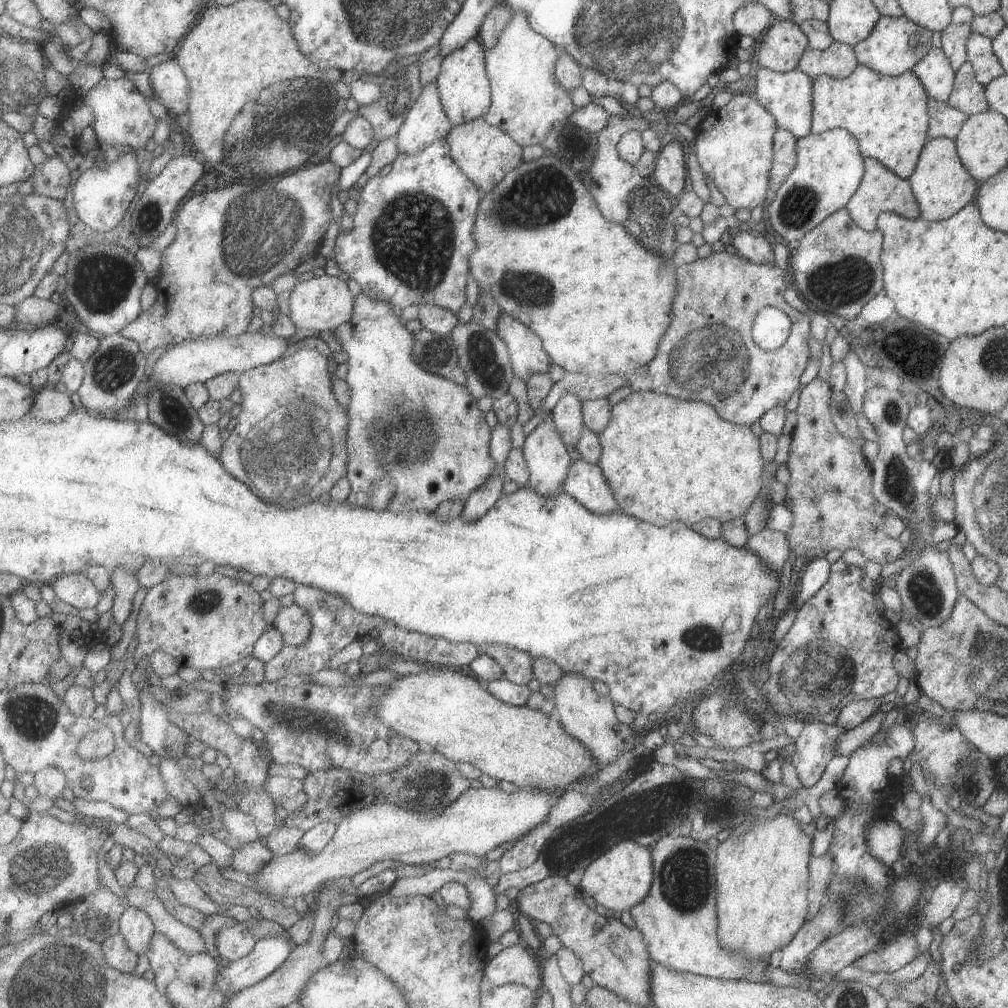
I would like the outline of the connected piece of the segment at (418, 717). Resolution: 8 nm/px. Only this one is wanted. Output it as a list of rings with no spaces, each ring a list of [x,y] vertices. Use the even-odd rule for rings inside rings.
[[[442,666],[415,674],[399,676],[387,683],[387,694],[383,694],[378,708],[378,718],[393,728],[402,737],[408,737],[421,744],[429,744],[453,763],[468,763],[476,767],[483,775],[497,782],[507,781],[516,789],[536,789],[549,793],[563,793],[576,788],[580,778],[588,778],[599,770],[585,746],[569,737],[563,731],[556,717],[544,709],[533,710],[526,705],[517,707],[503,703],[496,695],[489,694],[479,686],[479,680],[473,680],[460,672],[445,670]]]

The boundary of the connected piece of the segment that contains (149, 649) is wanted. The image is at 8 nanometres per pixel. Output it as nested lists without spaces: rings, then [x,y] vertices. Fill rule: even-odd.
[[[197,572],[192,576],[171,575],[168,580],[149,589],[142,602],[136,619],[139,642],[132,662],[138,662],[143,656],[162,651],[175,658],[181,666],[187,665],[189,669],[197,671],[236,666],[253,655],[257,642],[269,629],[269,624],[263,616],[265,600],[259,593],[251,583],[223,574],[204,576]]]

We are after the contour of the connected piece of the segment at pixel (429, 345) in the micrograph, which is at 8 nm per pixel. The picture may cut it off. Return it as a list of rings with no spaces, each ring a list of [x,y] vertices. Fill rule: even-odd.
[[[424,328],[414,336],[413,356],[415,356],[415,362],[421,364],[427,372],[443,376],[458,386],[465,387],[467,378],[465,378],[465,372],[459,368],[455,346],[451,338],[438,336]]]

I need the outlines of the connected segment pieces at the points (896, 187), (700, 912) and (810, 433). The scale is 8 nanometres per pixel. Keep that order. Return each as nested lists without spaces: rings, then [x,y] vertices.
[[[870,157],[863,160],[864,172],[859,187],[844,207],[853,223],[862,230],[876,230],[876,221],[881,212],[888,211],[905,219],[920,217],[917,202],[911,193],[911,186],[907,179],[901,179],[890,172],[881,162]]]
[[[676,832],[659,838],[648,848],[652,863],[652,882],[648,894],[628,909],[634,921],[634,928],[641,932],[647,955],[651,961],[680,972],[692,973],[703,977],[736,980],[751,983],[764,983],[764,970],[769,965],[769,957],[753,963],[744,955],[729,953],[718,946],[716,940],[716,881],[714,850],[708,848],[705,841],[684,838]]]
[[[817,377],[809,384],[801,388],[799,402],[795,409],[798,414],[797,422],[792,432],[791,444],[789,444],[789,459],[787,469],[789,482],[786,484],[787,494],[782,505],[789,508],[793,514],[793,524],[785,532],[789,548],[795,552],[795,556],[803,556],[808,560],[825,556],[833,549],[845,551],[855,549],[863,554],[866,560],[873,560],[883,565],[893,562],[906,552],[897,539],[885,534],[883,530],[883,517],[873,510],[876,501],[871,494],[870,466],[863,456],[861,446],[857,446],[857,440],[850,440],[841,436],[835,429],[830,416],[830,397],[832,391],[827,381]]]

